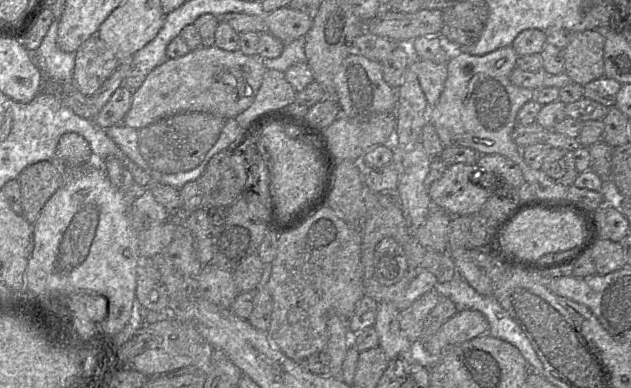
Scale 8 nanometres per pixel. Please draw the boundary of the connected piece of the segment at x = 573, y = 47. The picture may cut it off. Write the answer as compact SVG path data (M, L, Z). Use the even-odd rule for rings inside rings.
M584 30L574 33L570 43L563 49L565 73L571 81L582 86L597 80L604 75L604 44L605 32Z

